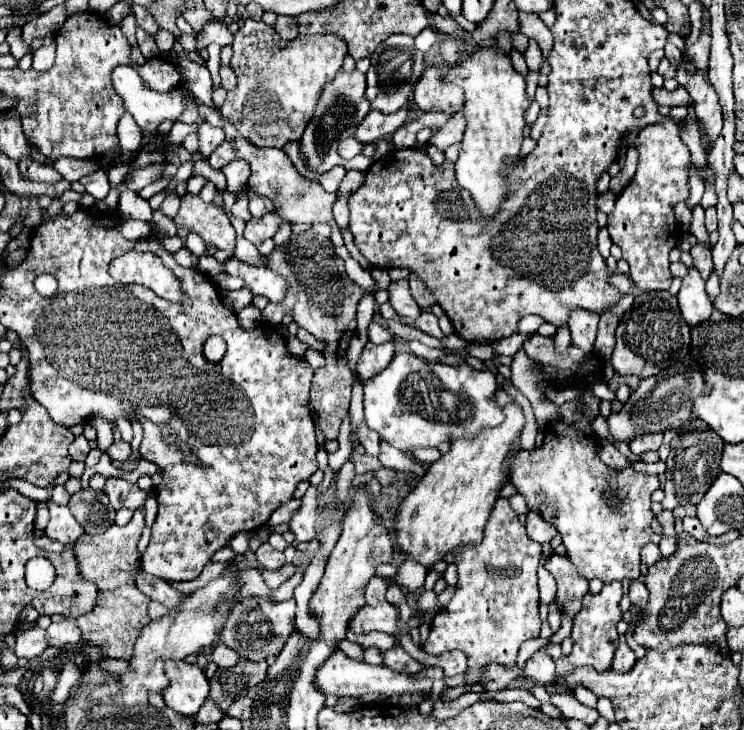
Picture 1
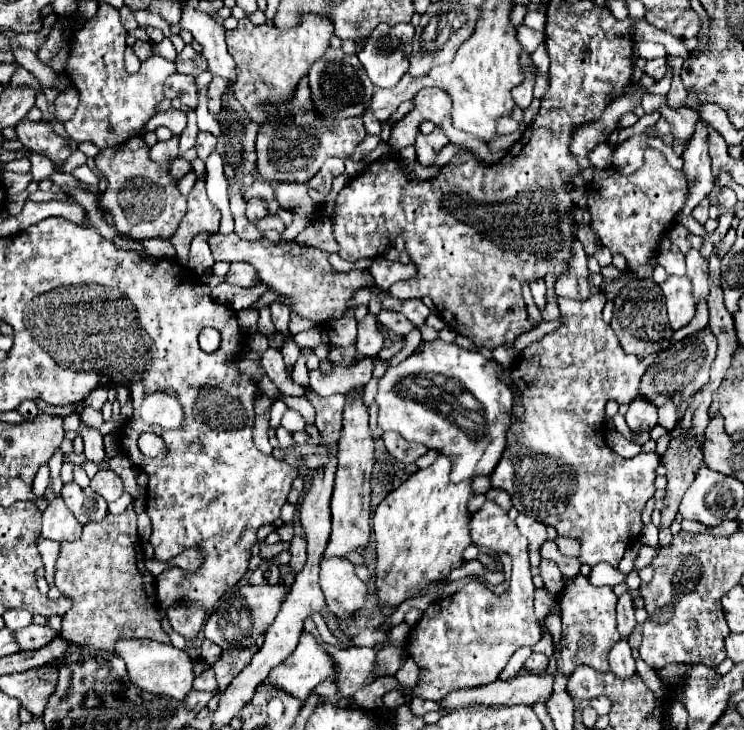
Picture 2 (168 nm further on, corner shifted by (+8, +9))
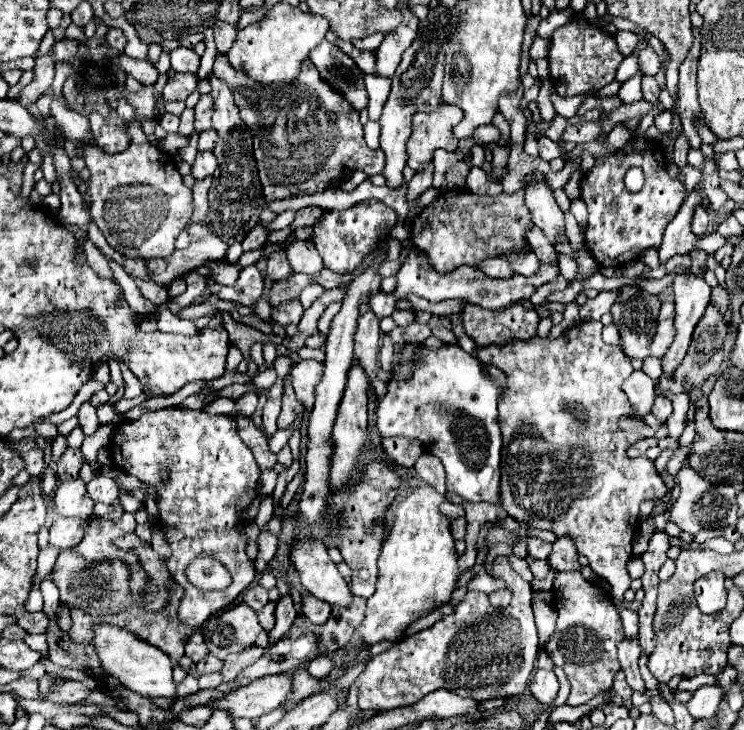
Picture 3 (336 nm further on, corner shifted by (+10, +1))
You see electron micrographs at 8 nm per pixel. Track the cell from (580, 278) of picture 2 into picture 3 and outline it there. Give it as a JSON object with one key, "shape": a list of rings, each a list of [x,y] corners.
{"shape":[[[528,183],[526,205],[528,205],[528,209],[532,209],[534,225],[540,227],[544,231],[544,235],[548,237],[548,241],[556,247],[558,235],[566,227],[564,227],[564,213],[556,205],[552,191],[542,183]]]}

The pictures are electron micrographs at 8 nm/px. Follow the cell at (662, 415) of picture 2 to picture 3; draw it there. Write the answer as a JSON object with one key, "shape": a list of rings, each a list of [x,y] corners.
{"shape":[[[656,396],[653,406],[652,413],[655,415],[661,422],[665,422],[673,411],[672,402],[665,397]]]}

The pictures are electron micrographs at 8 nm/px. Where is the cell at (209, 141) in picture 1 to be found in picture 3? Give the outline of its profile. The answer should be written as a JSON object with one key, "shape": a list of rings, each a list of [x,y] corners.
{"shape":[[[212,151],[198,153],[198,155],[196,155],[196,161],[194,161],[194,165],[192,165],[192,177],[194,177],[194,179],[204,179],[204,177],[212,175],[214,169],[216,169],[216,165],[218,165],[218,163],[216,163],[216,157],[214,157]]]}

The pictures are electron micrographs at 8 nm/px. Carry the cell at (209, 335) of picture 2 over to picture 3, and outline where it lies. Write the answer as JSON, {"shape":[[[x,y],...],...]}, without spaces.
{"shape":[[[231,346],[229,350],[231,351],[229,351],[227,355],[226,372],[234,372],[234,369],[242,361],[243,355],[235,346]]]}

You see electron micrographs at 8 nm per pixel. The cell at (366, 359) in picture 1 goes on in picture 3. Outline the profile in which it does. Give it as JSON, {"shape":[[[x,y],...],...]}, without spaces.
{"shape":[[[368,311],[358,321],[358,331],[354,337],[354,357],[364,367],[370,383],[376,383],[376,359],[380,351],[380,319]]]}

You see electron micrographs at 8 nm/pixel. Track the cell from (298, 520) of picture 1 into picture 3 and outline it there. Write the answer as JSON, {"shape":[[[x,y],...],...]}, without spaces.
{"shape":[[[288,591],[288,595],[280,597],[278,603],[276,603],[276,625],[268,633],[270,635],[270,643],[274,643],[276,639],[280,639],[290,629],[290,625],[294,623],[294,619],[296,619],[296,611],[294,611],[292,597],[290,597],[290,591]]]}

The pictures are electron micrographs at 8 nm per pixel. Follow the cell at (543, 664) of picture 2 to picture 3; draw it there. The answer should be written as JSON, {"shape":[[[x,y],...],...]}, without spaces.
{"shape":[[[536,669],[530,679],[530,691],[542,705],[552,705],[558,693],[558,679],[552,671]]]}

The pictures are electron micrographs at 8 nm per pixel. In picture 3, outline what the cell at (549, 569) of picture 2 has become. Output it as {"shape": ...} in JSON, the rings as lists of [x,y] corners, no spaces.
{"shape":[[[528,557],[528,565],[530,565],[530,571],[534,573],[536,579],[546,579],[548,573],[550,573],[550,565],[546,561],[532,561]]]}

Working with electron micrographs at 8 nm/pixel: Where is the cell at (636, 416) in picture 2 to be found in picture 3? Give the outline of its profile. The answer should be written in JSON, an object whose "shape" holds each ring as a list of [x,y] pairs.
{"shape":[[[640,371],[632,373],[624,381],[622,389],[624,389],[624,393],[628,395],[628,399],[630,399],[632,407],[634,407],[634,417],[644,419],[652,411],[652,403],[654,403],[654,397],[656,397],[654,385],[656,383],[648,375],[644,375]]]}

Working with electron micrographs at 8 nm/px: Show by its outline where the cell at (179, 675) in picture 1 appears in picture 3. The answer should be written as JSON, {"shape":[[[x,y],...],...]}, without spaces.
{"shape":[[[96,625],[92,643],[100,657],[104,671],[108,675],[114,675],[116,679],[120,679],[120,683],[124,687],[128,687],[130,691],[136,691],[138,695],[148,697],[148,699],[176,695],[176,683],[172,679],[172,659],[164,651],[148,645],[146,641],[140,641],[132,633],[126,633],[114,625]]]}

